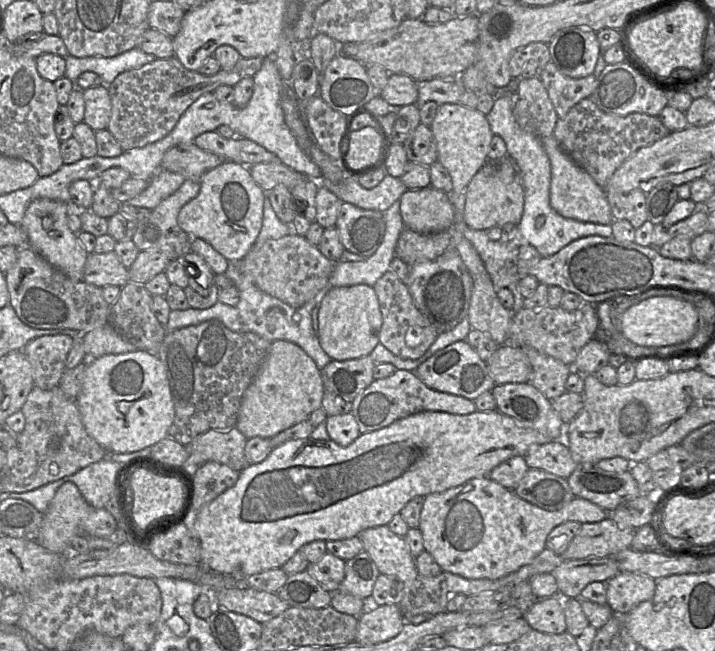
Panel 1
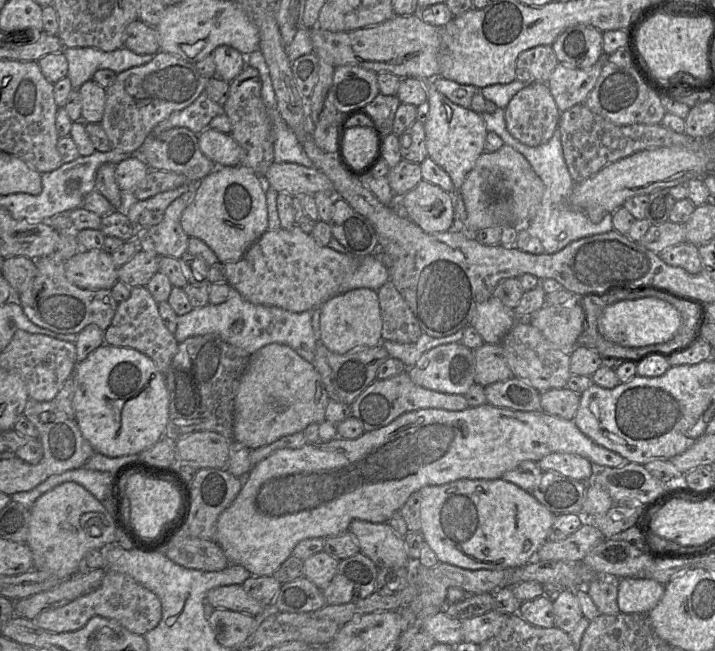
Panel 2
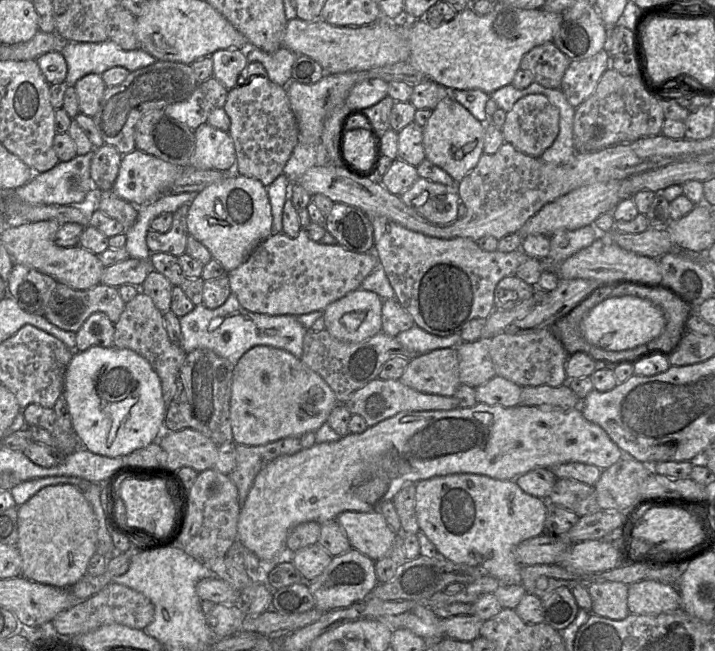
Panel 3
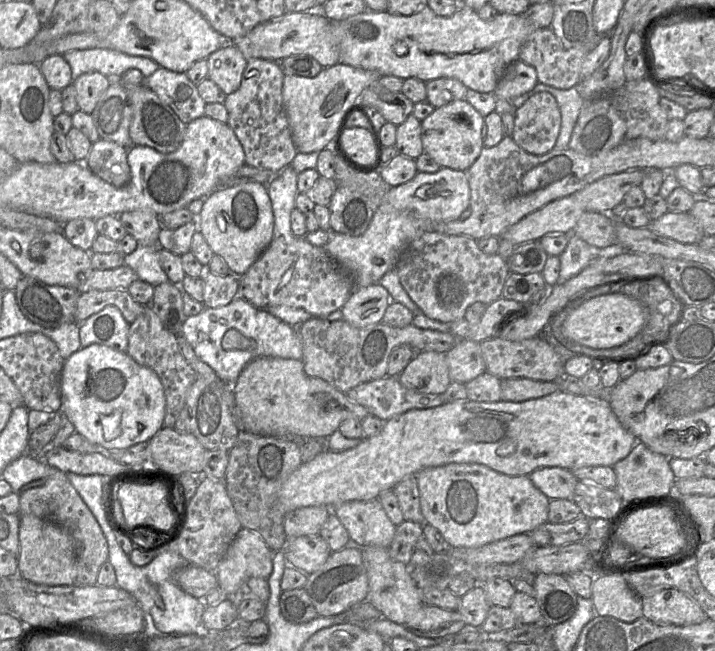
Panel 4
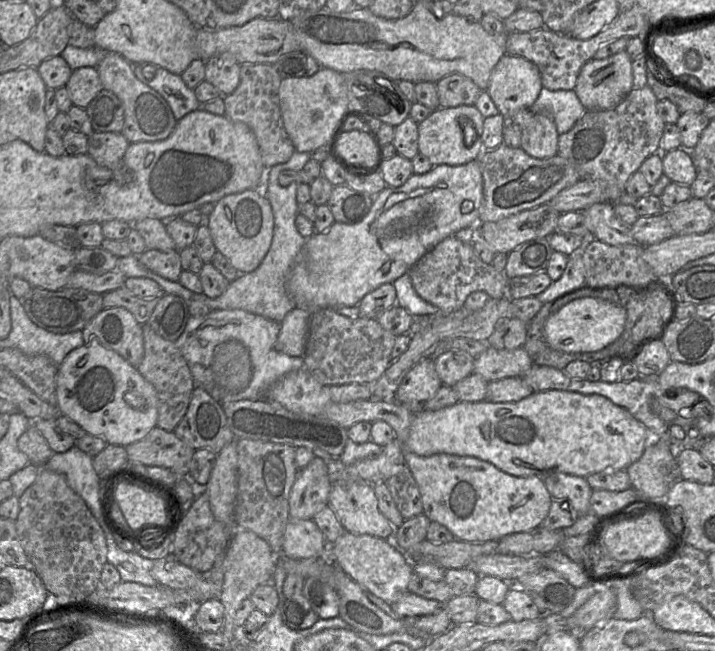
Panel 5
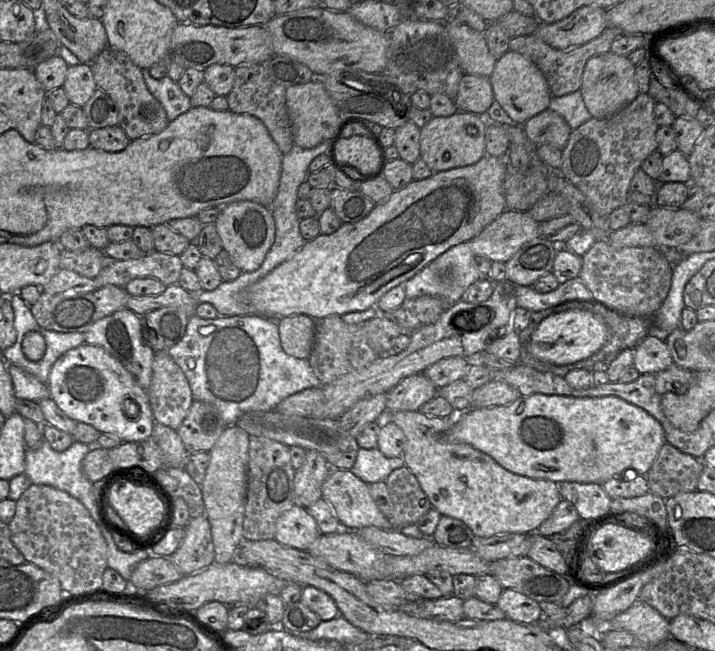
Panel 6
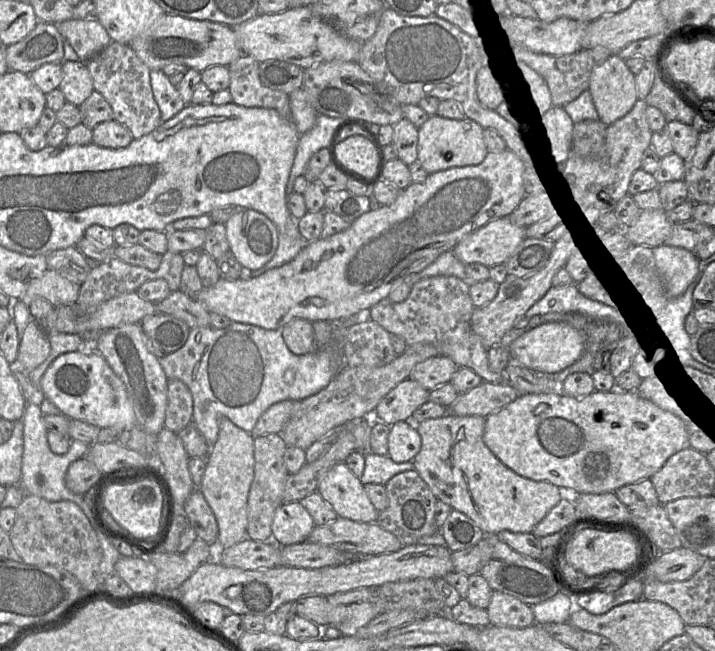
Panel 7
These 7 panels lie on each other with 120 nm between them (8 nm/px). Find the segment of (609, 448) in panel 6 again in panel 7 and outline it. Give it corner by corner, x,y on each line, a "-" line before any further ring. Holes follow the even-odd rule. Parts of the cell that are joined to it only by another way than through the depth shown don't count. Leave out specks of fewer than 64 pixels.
618,388
606,392
595,390
581,398
570,397
562,392
520,394
516,400
506,405
500,411
486,417
483,440
491,452
516,474
534,481
546,481
559,488
566,488
571,495
615,492
624,485
650,479
670,456
682,449
688,448
686,427
676,414
671,410
660,408
648,399
640,397
636,391
623,391

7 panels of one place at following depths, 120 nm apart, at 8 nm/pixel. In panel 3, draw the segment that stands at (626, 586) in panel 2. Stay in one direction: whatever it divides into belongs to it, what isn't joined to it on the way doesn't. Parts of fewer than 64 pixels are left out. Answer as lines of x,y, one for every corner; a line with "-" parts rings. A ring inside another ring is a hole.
639,581
628,585
627,605
631,614
658,615
681,609
681,597
675,585

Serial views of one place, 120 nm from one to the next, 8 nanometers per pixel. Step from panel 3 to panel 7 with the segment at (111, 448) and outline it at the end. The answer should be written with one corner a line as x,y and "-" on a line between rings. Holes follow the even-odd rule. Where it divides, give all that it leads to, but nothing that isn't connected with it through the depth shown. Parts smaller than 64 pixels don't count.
88,349
58,356
41,378
41,390
66,417
84,421
98,428
132,429
137,425
126,388
104,357

